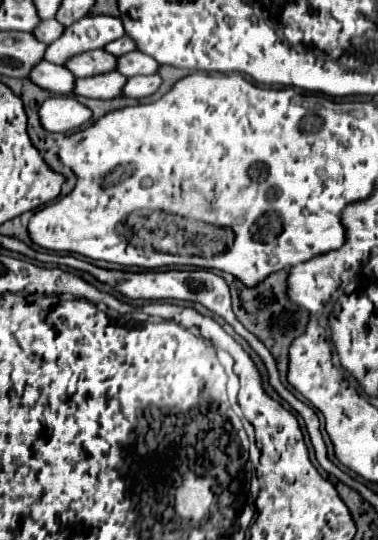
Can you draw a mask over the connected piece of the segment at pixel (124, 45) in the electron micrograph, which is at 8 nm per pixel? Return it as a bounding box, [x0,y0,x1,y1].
[103,36,135,56]

